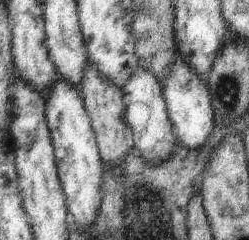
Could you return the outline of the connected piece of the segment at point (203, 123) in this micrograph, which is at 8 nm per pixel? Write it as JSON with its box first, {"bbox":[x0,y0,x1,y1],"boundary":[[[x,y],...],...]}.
{"bbox":[162,55,215,150],"boundary":[[[179,55],[173,60],[162,85],[166,109],[169,110],[169,120],[173,122],[178,141],[181,141],[187,150],[198,150],[206,143],[215,124],[204,77],[197,76]]]}

